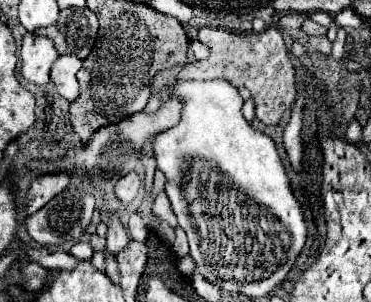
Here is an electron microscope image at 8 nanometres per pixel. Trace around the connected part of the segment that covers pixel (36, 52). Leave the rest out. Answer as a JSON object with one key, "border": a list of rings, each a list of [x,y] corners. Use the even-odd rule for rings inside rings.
{"border":[[[25,33],[21,43],[21,75],[37,85],[49,83],[49,71],[59,53],[49,37]]]}

